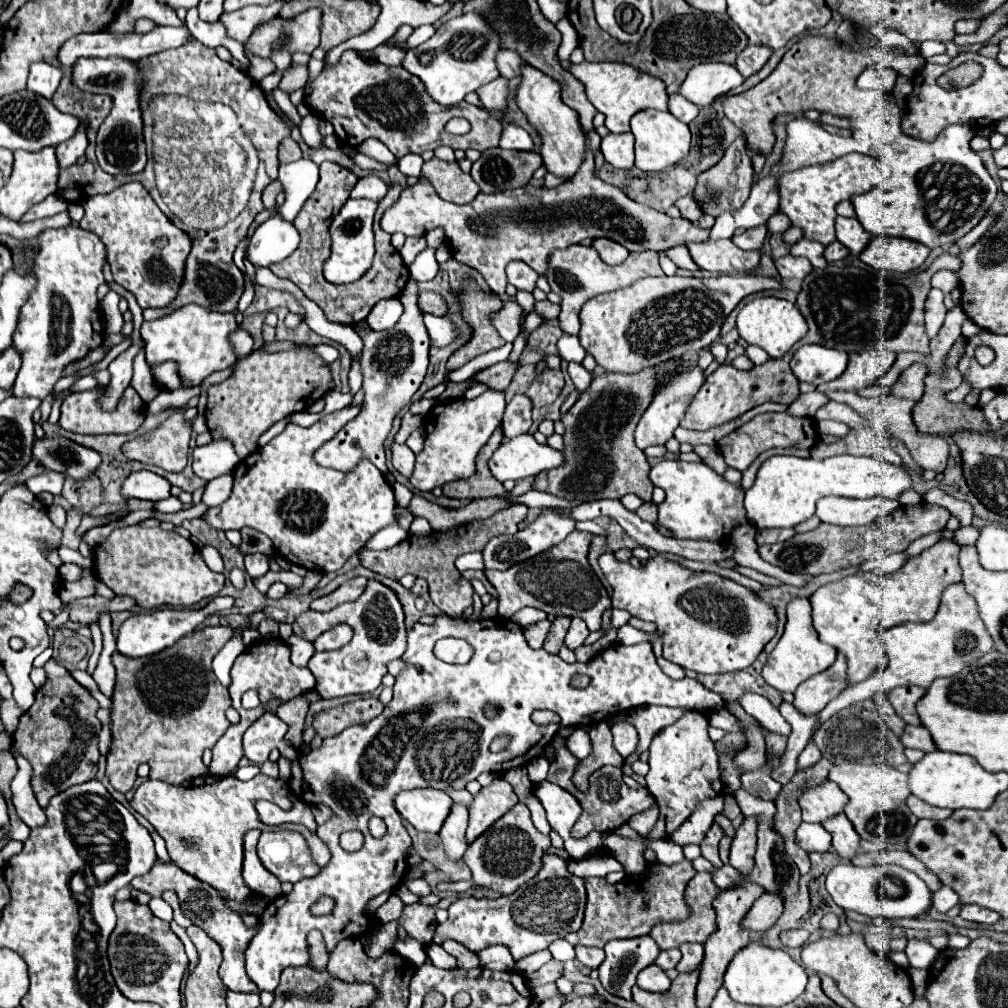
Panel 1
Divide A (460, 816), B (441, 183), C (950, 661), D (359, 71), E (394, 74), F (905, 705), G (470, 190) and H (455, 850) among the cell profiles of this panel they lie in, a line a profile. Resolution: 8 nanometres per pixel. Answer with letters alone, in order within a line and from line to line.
A H
B G
C
D E
F

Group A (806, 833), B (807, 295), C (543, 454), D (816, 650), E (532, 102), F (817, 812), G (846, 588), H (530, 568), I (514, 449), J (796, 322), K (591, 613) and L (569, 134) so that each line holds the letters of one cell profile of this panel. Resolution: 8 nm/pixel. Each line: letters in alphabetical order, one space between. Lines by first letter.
A
B
C I
D
E L
F
G
H K
J

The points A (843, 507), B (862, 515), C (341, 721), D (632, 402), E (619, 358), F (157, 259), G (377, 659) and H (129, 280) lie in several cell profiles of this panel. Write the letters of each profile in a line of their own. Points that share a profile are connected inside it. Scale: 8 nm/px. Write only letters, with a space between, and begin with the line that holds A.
A B
C
D
E
F H
G

